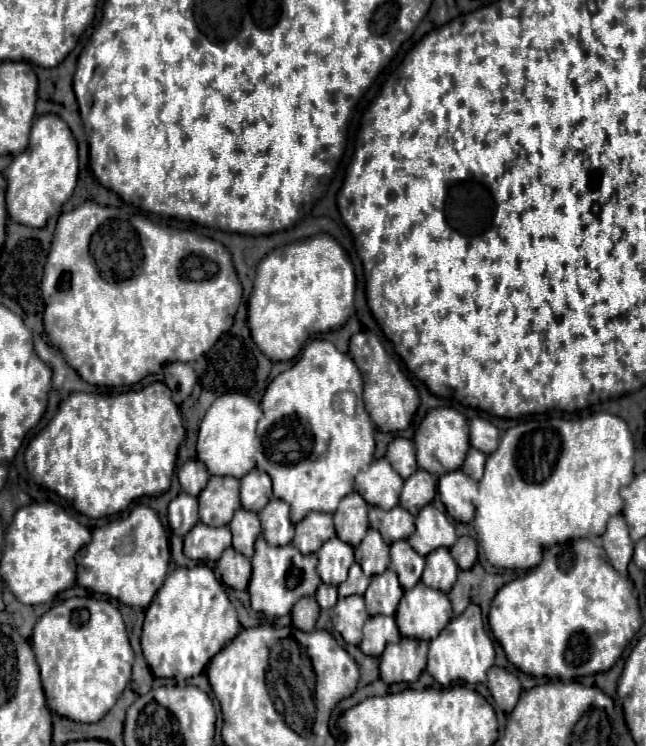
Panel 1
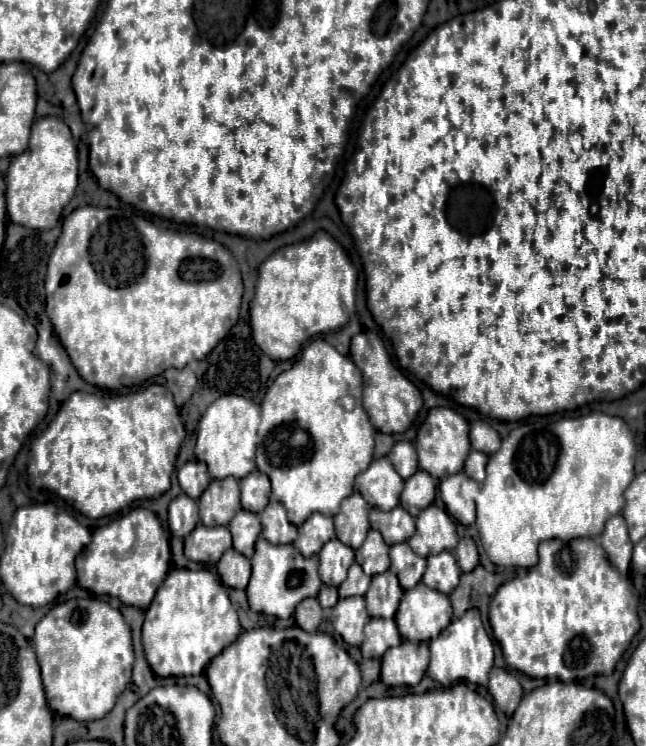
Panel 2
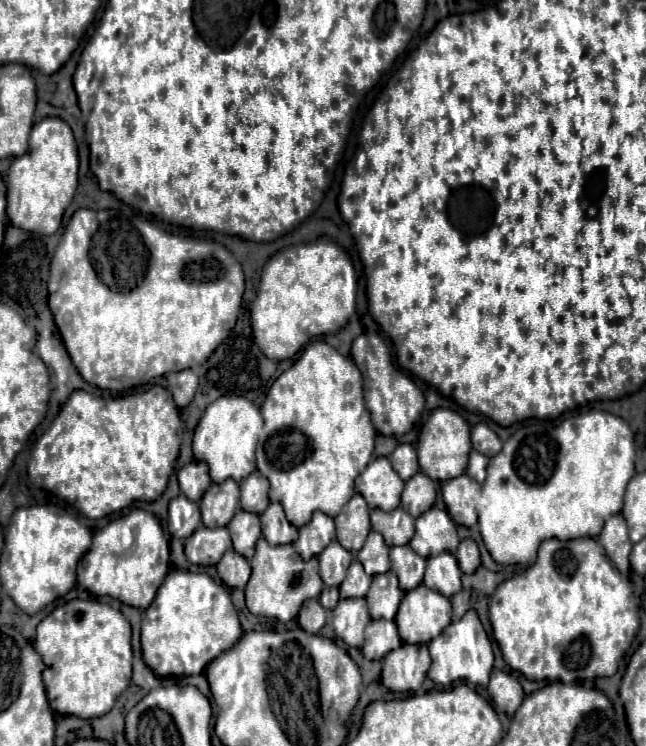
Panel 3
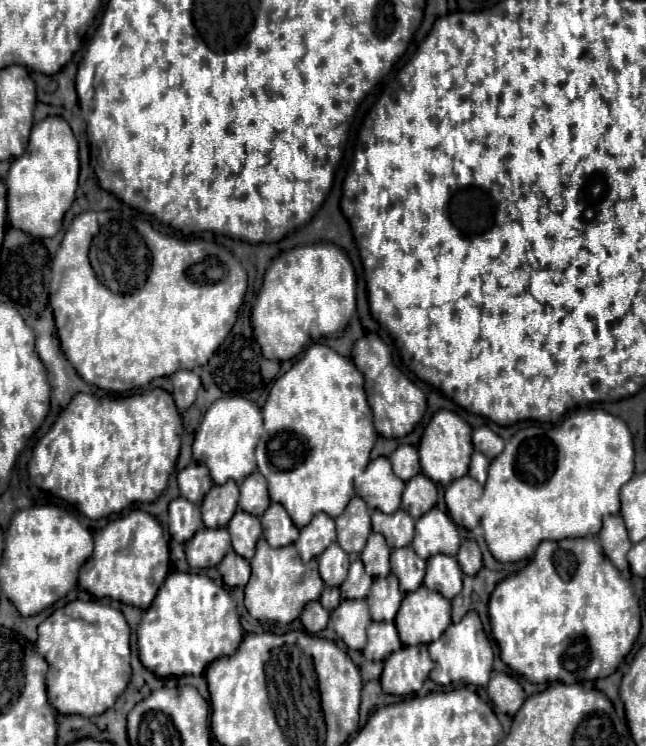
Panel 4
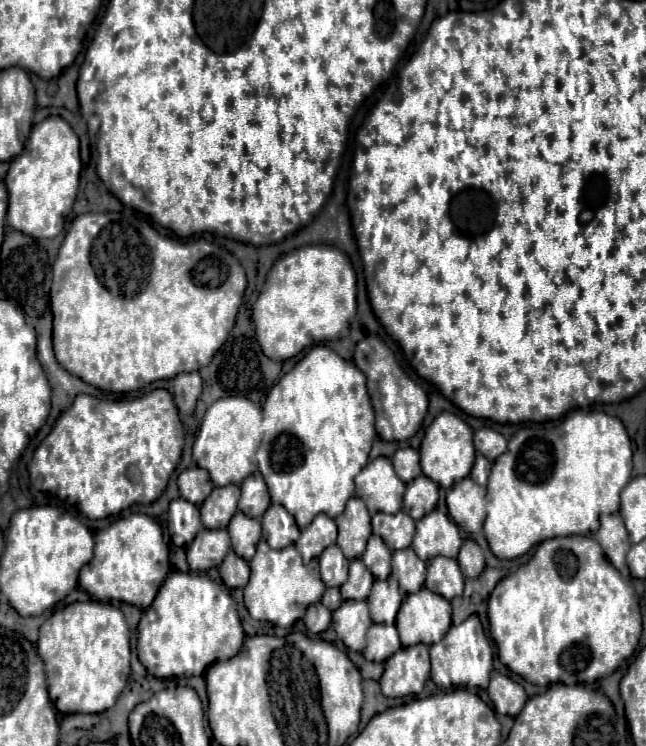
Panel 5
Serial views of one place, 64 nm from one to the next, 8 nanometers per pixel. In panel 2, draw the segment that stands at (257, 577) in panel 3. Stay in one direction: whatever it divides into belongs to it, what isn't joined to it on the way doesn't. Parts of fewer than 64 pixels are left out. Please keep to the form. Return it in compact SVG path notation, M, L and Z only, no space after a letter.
M260 536L260 540L256 540L256 554L250 558L250 562L252 578L248 582L246 594L252 612L276 618L290 618L300 600L316 596L322 588L322 580L318 576L318 556L304 558L292 544L274 546Z

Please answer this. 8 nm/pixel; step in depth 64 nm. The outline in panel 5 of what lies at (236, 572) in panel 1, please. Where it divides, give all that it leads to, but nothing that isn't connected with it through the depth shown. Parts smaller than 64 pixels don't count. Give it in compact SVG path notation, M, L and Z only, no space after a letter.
M232 550L220 564L220 576L228 588L244 588L250 578L250 566L244 558L236 556Z

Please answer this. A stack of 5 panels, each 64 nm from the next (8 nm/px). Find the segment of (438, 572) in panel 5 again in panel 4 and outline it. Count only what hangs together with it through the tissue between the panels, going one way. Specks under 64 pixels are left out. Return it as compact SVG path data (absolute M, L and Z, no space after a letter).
M432 556L428 560L424 586L440 592L444 598L454 598L462 592L462 570L456 564L454 556Z

